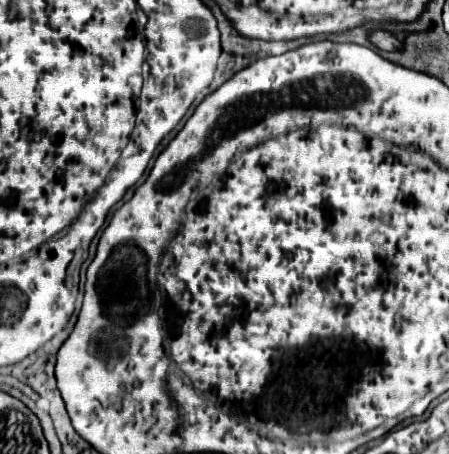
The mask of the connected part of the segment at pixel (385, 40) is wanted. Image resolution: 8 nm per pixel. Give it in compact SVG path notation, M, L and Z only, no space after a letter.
M372 31L370 41L382 51L400 51L402 49L402 41L394 39L394 35L388 31Z

